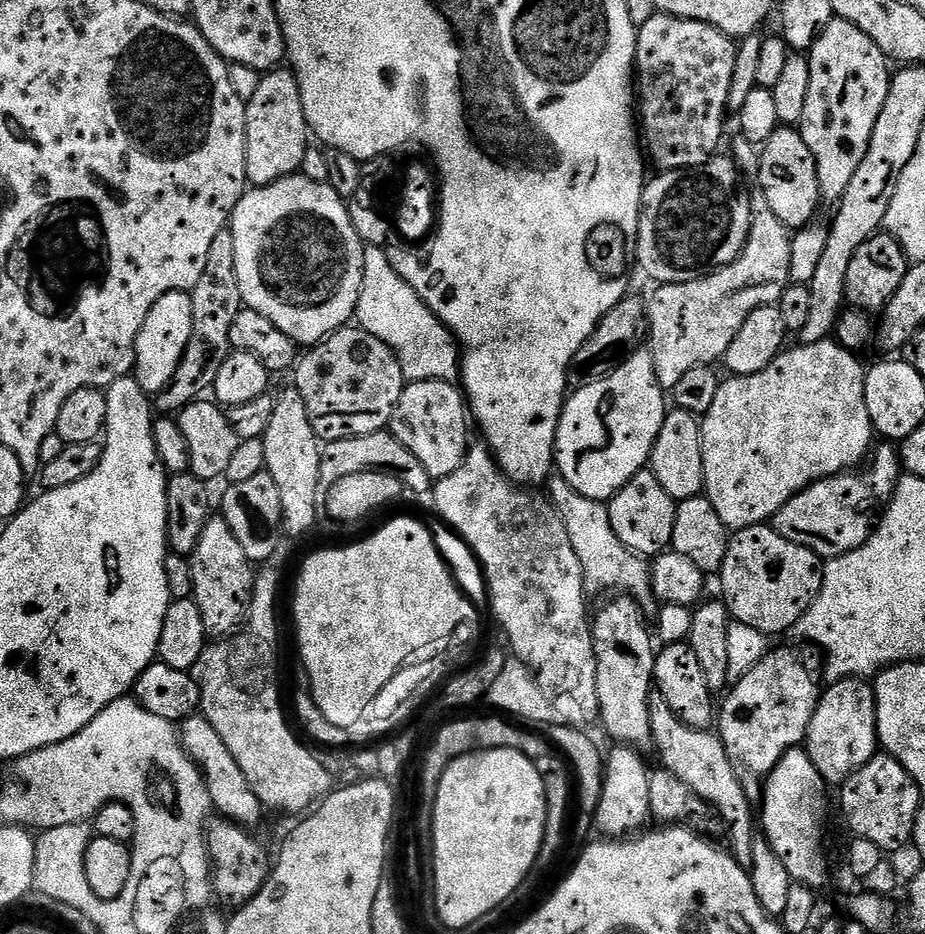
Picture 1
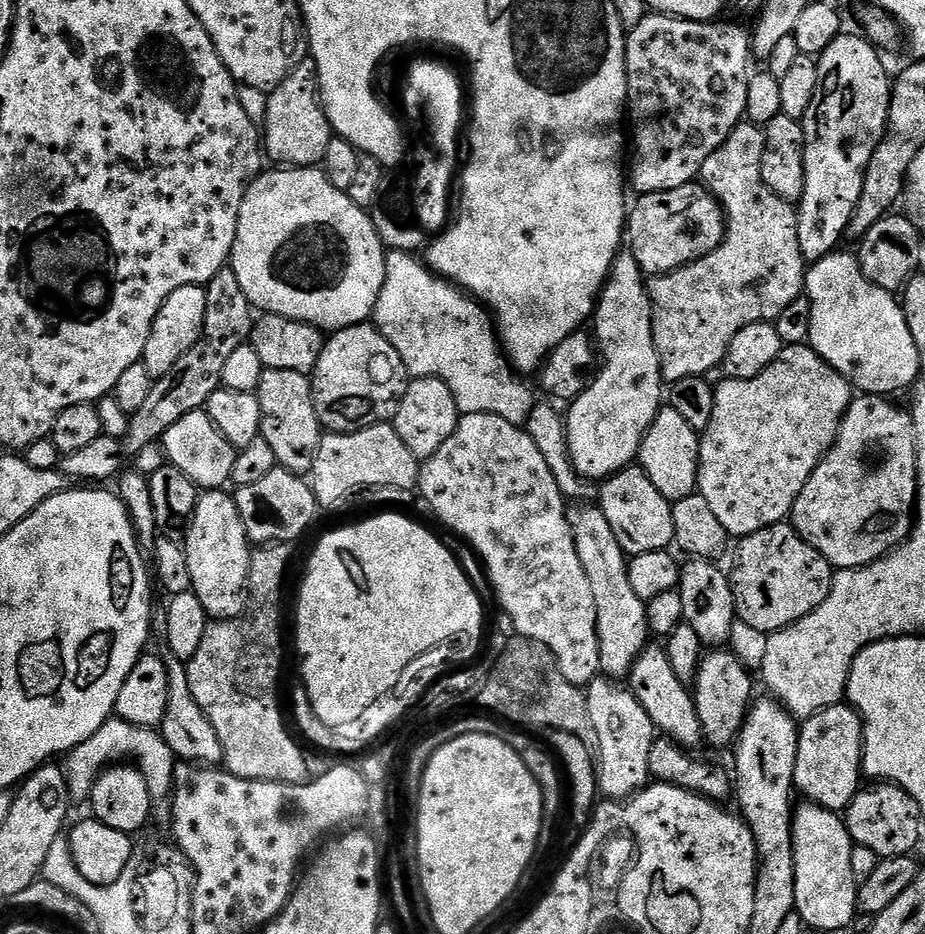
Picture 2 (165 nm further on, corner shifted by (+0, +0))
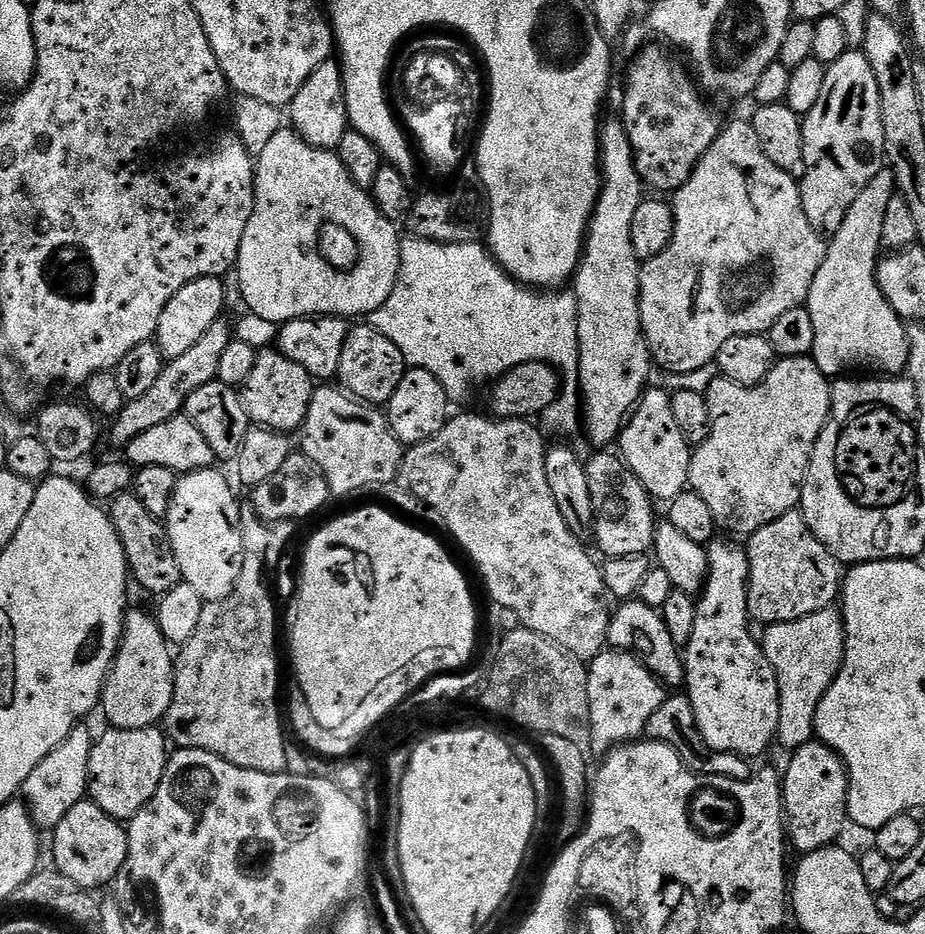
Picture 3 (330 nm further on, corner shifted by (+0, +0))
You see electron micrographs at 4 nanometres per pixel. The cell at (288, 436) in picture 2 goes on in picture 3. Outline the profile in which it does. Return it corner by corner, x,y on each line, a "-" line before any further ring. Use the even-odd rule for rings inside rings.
275,347
262,348
257,351
254,366
238,391
248,419
255,427
296,434
304,425
306,410
310,408
314,381
310,373
298,366
298,362
290,362
290,358
283,356

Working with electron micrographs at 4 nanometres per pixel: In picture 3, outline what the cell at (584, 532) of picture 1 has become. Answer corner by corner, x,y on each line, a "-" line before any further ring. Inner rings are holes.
404,238
400,241
400,269
394,290
390,290
390,298
378,306
378,310
370,317
372,327
378,330
378,334
386,334
398,350
402,350
402,358
405,365
430,370
438,382
442,382
442,390
451,403
462,401
470,392
470,384
489,383
504,376
510,370
519,365
528,364
531,361
542,362
555,368
561,382
560,391
556,393
556,401
550,405
545,412
540,413
538,424
549,437
559,438
561,441
571,441
571,436
580,436
582,432
582,408
578,401
580,394
580,343
578,342
578,306
576,305
576,293
572,290
533,290
529,285
521,284
519,280
507,272
499,262
492,257
483,243
474,244
443,244
442,242
430,242
429,240
417,240
415,238

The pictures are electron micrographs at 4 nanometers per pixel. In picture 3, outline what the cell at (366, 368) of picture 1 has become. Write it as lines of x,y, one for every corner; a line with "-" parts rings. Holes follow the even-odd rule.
360,322
349,327
346,344
342,346
342,360
338,373
338,384
343,391
357,400
363,400
373,406
387,405
388,399
398,390
398,382
402,382
406,365
402,358
402,350
386,338
386,334
378,334
371,323

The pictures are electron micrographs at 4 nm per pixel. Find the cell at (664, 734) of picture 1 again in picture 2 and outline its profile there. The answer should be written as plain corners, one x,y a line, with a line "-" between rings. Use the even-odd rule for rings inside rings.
649,642
645,645
626,677
626,684
632,689
634,698
642,702
642,710
650,714
650,722
654,722
659,735
666,736
681,748
689,750
696,750
699,744
705,743
703,724
693,700
693,689
684,684
678,674
674,674
667,647
663,643

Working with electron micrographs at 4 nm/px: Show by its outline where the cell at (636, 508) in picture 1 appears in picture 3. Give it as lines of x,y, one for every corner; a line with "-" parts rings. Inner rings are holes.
600,450
592,455
596,456
586,460
586,478
590,482
590,502
594,502
592,531
597,546
605,557
630,558
651,553
658,523
652,509
653,497
615,451

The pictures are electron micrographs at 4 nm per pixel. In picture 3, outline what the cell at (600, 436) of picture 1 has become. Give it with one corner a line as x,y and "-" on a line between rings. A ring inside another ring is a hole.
619,119
603,125
600,130
600,168
602,183
588,235
584,238
584,254
574,277
574,291
578,306
578,342
580,343
580,394
582,397
582,432
593,444
593,449
604,450
615,445
620,438
630,413
639,404
649,387
648,375
654,369
652,352
644,336
640,321
640,265
634,254
634,242
630,238
630,226
634,222
634,210
645,199
646,188
636,172
636,160
632,157
632,144
623,123

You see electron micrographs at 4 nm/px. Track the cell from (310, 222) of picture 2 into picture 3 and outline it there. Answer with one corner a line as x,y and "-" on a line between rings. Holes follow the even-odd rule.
291,127
281,128
274,138
270,138
266,150
262,150
260,156
255,157
256,170
256,201
254,202
254,214
246,226
246,234
242,234
242,246
238,250
238,258
234,269
234,276
240,279
240,296
244,299
244,308
249,312
258,314
258,318
266,318
266,322
274,322
277,326
287,320
302,318
303,316
342,316
353,318
368,318
372,313
390,298
390,290
394,290
398,270
400,269
400,241
401,233
396,233
397,225
380,213
378,206
372,200
371,195
365,189
358,187
350,174
346,174
346,166
336,156
335,151
326,148
315,148
307,144

